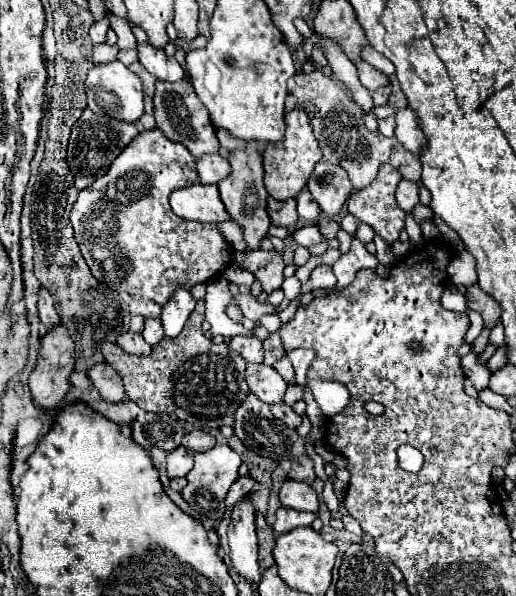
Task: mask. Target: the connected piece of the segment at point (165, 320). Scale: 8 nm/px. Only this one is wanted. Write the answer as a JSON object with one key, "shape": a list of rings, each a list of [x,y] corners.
{"shape":[[[176,288],[176,292],[170,296],[170,300],[162,306],[162,324],[166,336],[178,336],[190,316],[190,312],[196,306],[196,298],[186,288]]]}

